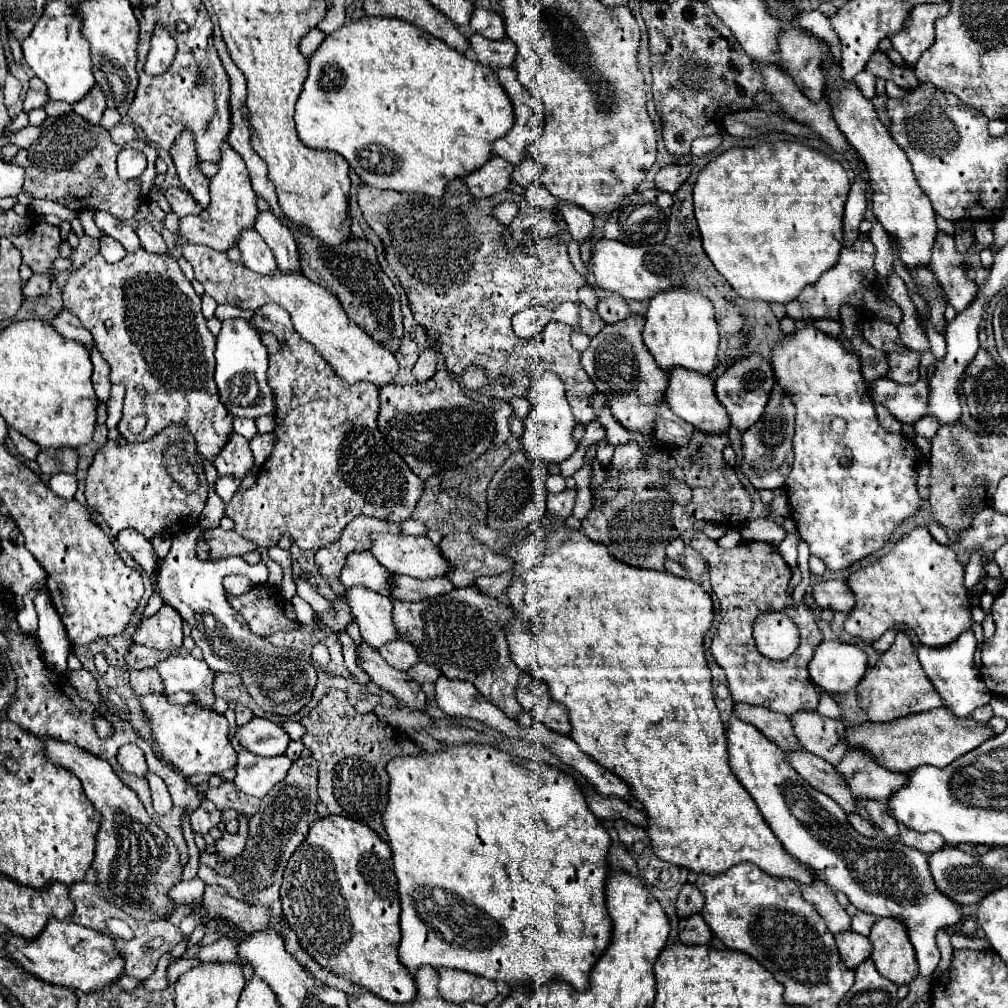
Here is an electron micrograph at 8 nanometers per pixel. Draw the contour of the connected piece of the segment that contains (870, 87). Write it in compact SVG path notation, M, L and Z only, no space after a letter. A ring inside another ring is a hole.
M865 70L860 72L860 74L856 75L856 84L858 84L858 88L862 90L862 94L866 96L866 98L872 98L874 96L874 76L872 74L868 74Z

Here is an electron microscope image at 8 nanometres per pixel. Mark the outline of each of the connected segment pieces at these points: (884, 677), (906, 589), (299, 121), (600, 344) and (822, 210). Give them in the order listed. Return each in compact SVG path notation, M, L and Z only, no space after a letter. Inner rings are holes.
M898 632L892 646L878 656L878 662L872 668L868 668L866 676L856 688L856 694L860 708L872 722L892 722L908 714L936 710L944 704L942 698L936 696L934 686L928 682L928 676L924 674L916 652L912 652L912 642L906 632Z
M924 526L912 528L896 542L890 554L848 576L846 584L852 590L856 604L846 614L848 618L844 620L844 630L862 640L878 640L890 626L908 624L924 646L936 648L952 642L962 630L972 626L972 618L968 616L968 590L964 588L964 566L958 562L956 552L950 546L938 544Z
M364 16L362 20L348 20L342 28L338 28L336 32L326 36L326 40L320 44L320 48L312 54L312 58L308 62L308 78L306 78L302 94L296 102L294 120L296 120L298 138L304 146L340 154L350 164L350 168L356 170L356 174L360 176L362 182L372 184L382 190L398 190L398 192L408 192L408 194L434 196L434 198L440 198L440 194L444 192L446 184L452 178L468 176L470 172L480 168L492 156L492 148L490 148L492 140L504 136L512 128L512 122L514 122L512 104L492 68L482 66L480 62L464 56L462 52L456 52L442 40L436 40L436 36L428 34L426 30L422 30L410 22L402 22L398 18L384 18L384 16L376 16L376 18Z
M632 314L610 328L604 328L596 334L590 346L582 352L582 366L592 378L596 390L606 396L614 418L628 430L652 432L654 430L654 406L662 402L664 390L668 386L668 374L656 366L654 358L648 354L648 348L642 342L644 316Z
M764 142L756 144L752 148L730 148L716 158L712 158L698 174L698 180L694 184L694 214L700 226L700 236L704 244L704 252L708 254L710 262L714 268L728 280L728 284L746 300L764 300L764 302L782 302L788 304L794 300L800 290L820 278L824 270L836 264L838 252L842 248L842 214L844 214L844 204L850 192L850 180L846 170L842 168L840 162L816 152L814 148L808 148L800 142Z

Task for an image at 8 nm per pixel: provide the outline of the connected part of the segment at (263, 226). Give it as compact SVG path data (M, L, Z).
M272 210L258 212L256 216L256 230L264 238L264 242L274 252L274 258L280 268L284 270L300 270L298 264L298 248L290 228L276 216Z

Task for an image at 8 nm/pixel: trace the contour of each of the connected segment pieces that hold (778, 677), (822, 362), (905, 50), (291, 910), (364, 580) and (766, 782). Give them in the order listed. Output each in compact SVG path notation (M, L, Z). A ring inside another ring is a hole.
M696 530L690 542L710 568L710 584L720 602L720 624L712 638L712 656L718 666L726 672L728 688L732 692L734 702L758 704L766 706L774 712L792 716L796 710L816 710L818 706L818 690L808 680L808 662L816 646L820 644L820 628L814 622L812 610L800 602L794 604L788 594L788 582L792 578L792 570L780 556L776 546L768 546L766 542L744 542L730 550L722 550L716 540L708 538L704 532ZM782 612L796 622L800 630L800 646L786 660L772 660L762 656L756 648L756 640L752 628L760 614Z
M804 326L800 330L796 330L794 334L786 334L780 342L776 342L776 350L772 350L772 368L774 368L774 374L776 374L776 380L778 384L782 386L784 394L788 394L792 398L792 404L796 406L796 432L794 432L794 464L792 464L792 470L788 474L788 480L786 480L786 494L788 494L788 502L790 502L790 516L792 520L796 522L796 528L798 528L798 534L802 540L808 542L810 546L810 554L822 558L822 562L826 564L828 570L844 570L848 568L850 564L854 564L856 560L880 550L894 526L898 522L902 522L904 518L912 516L920 506L922 506L922 500L918 496L918 488L916 488L916 466L918 466L918 450L914 446L912 440L908 440L906 436L902 434L888 434L880 428L878 420L876 420L876 412L874 412L874 404L870 402L868 398L868 386L862 378L862 372L860 372L860 360L856 358L856 354L850 354L844 350L842 342L838 338L832 338L828 334L824 334L822 330L814 328L814 326Z
M948 2L942 4L916 4L904 22L904 28L890 36L892 46L902 54L902 58L914 66L924 50L934 42L934 22L946 16L950 10Z
M338 814L314 820L306 840L288 860L280 900L288 926L300 938L302 948L320 962L320 966L394 1004L410 1002L416 996L412 974L398 960L400 902L392 870L392 854L388 844L372 828L362 822L352 822L350 818L340 818Z
M352 552L340 574L340 582L346 588L358 584L358 586L372 588L384 596L390 596L388 578L390 578L390 572L370 552Z
M734 714L730 716L730 726L726 730L726 738L728 738L728 762L730 762L732 772L744 784L744 788L750 792L750 796L756 800L764 820L768 822L768 826L772 828L776 838L784 844L784 848L798 862L812 868L828 884L830 890L844 892L848 896L850 904L854 904L858 910L874 914L876 918L884 918L884 916L900 918L900 922L906 924L910 942L916 950L920 976L930 976L940 962L940 952L936 946L936 932L940 928L960 922L964 918L964 914L958 904L954 904L950 898L940 894L938 888L934 886L934 880L928 870L928 856L924 856L922 852L918 852L914 848L904 846L902 842L898 842L894 838L892 838L892 842L880 842L874 838L860 836L850 826L846 812L832 798L828 798L826 794L818 792L808 782L804 782L804 778L800 778L796 774L796 770L792 770L788 766L788 762L784 760L784 752L776 744L766 740L752 724L742 722Z

